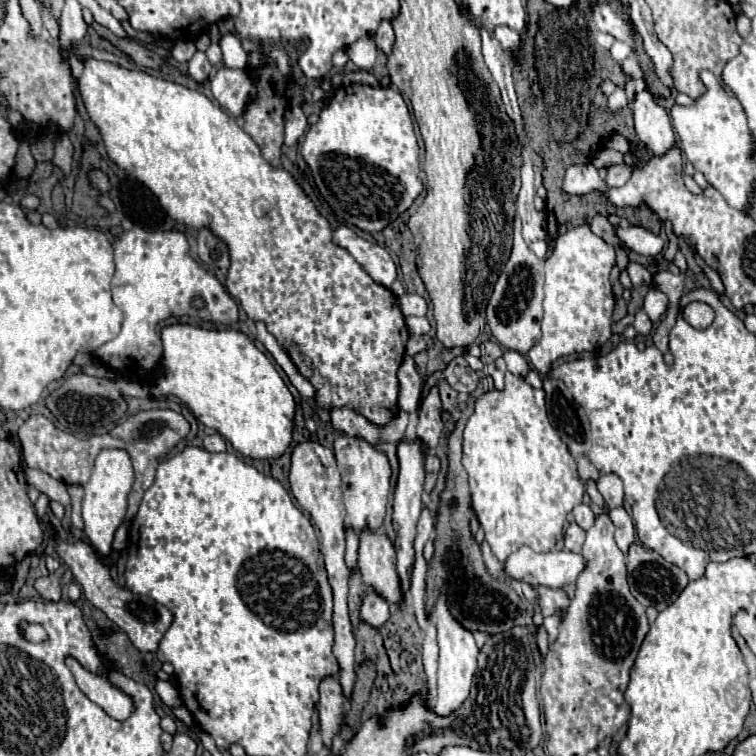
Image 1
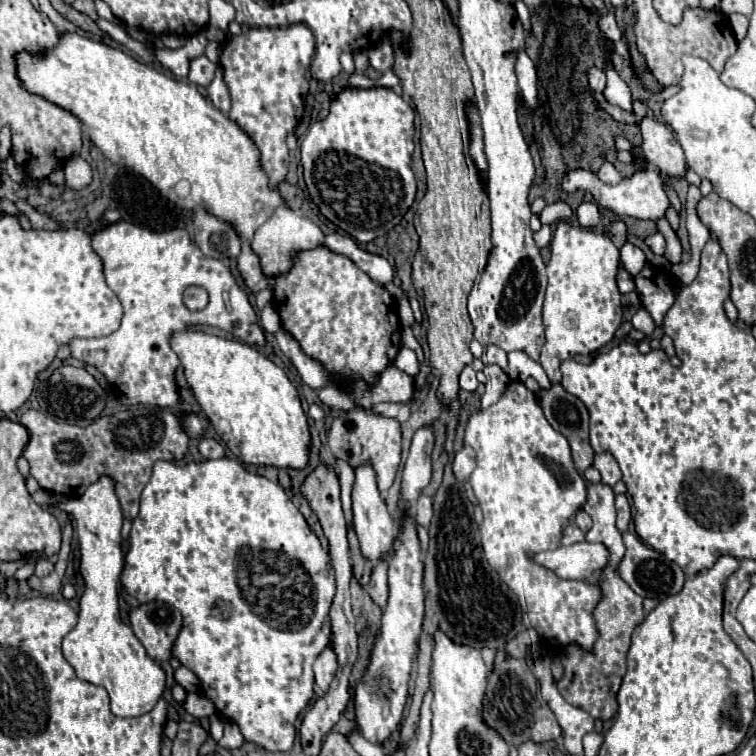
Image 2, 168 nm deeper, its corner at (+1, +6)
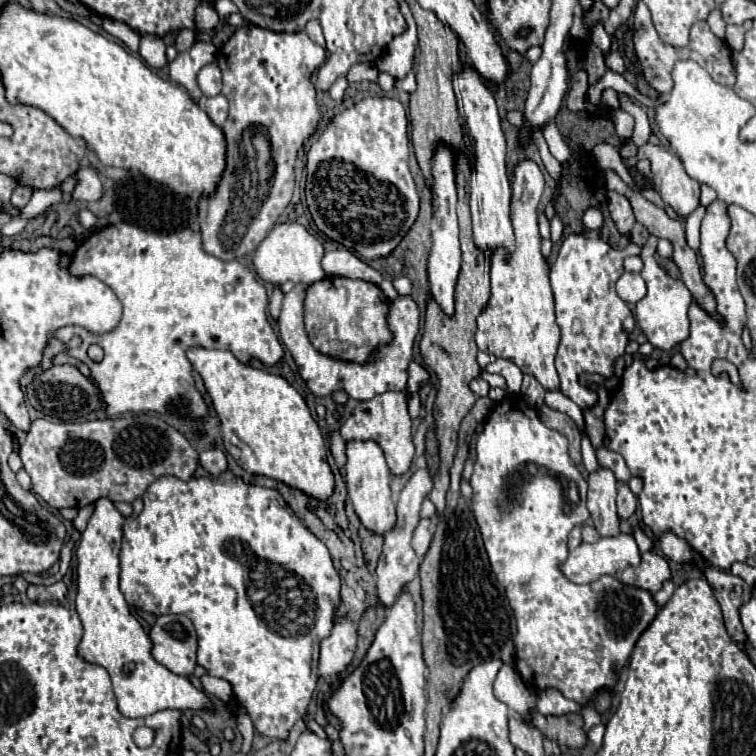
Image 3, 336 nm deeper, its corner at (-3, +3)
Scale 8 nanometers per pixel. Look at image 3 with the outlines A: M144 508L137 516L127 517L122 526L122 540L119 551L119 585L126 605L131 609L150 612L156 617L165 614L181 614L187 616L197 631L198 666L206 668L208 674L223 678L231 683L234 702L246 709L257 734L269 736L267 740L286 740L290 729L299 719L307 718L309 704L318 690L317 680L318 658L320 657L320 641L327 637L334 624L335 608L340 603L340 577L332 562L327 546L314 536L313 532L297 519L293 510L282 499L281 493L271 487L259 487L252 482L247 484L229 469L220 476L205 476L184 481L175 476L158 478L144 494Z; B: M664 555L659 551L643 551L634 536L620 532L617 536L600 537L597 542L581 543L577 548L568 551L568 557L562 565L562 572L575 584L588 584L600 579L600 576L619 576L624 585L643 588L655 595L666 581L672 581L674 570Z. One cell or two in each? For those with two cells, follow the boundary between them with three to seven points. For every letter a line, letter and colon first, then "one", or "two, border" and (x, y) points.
A: one
B: two, border (643, 551), (640, 561), (635, 566), (628, 566), (619, 576)

